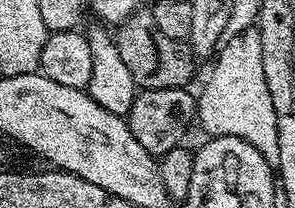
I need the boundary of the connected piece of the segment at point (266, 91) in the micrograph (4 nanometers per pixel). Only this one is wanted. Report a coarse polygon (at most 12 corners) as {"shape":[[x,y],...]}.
{"shape":[[262,34],[215,53],[198,92],[209,137],[250,142],[278,162],[278,122]]}

